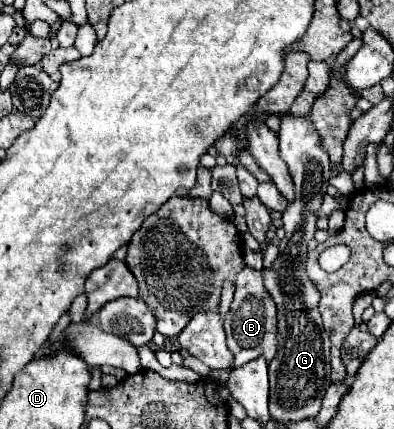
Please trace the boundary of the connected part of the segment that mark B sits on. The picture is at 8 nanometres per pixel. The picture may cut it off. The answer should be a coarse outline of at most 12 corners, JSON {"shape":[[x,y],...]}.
{"shape":[[262,271],[236,275],[224,317],[234,367],[278,345],[276,303]]}

